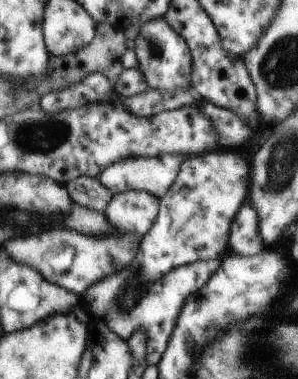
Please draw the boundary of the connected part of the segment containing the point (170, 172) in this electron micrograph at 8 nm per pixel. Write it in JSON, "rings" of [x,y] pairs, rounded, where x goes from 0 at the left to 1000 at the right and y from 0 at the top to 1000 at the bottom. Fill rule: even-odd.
{"rings":[[[587,404],[540,414],[433,414],[366,435],[322,470],[379,512],[466,501],[544,522],[594,472],[601,420],[607,412]]]}

